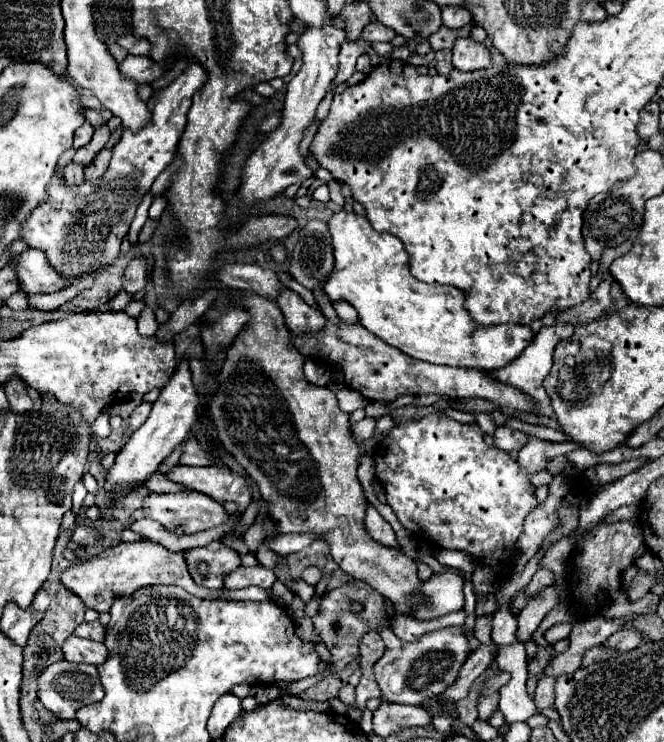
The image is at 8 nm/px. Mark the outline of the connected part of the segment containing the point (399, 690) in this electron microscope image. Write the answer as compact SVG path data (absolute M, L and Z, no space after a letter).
M383 624L381 638L385 642L385 654L373 664L375 680L381 690L381 698L385 702L395 704L423 704L427 698L439 696L453 680L457 678L459 666L467 658L467 636L461 626L443 628L431 634L425 634L423 638L415 642L399 640L391 630L389 624Z

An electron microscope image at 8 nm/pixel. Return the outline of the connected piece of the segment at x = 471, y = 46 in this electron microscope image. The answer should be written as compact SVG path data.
M457 38L451 64L459 72L473 72L473 70L489 68L491 66L489 50L471 38Z

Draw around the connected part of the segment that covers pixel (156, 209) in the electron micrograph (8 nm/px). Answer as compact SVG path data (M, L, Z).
M162 194L160 196L155 197L148 212L149 218L151 219L159 218L164 212L163 210L165 210L166 208L167 200L165 200L165 196L163 196Z

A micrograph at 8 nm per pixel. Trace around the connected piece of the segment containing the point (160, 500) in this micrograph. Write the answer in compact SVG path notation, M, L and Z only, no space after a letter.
M185 490L185 492L177 492L177 494L149 494L143 500L141 508L145 512L145 518L157 520L167 532L179 534L179 536L215 528L215 526L221 526L231 520L231 516L225 514L223 504L217 504L215 500L209 500L209 496L193 492L193 490Z

